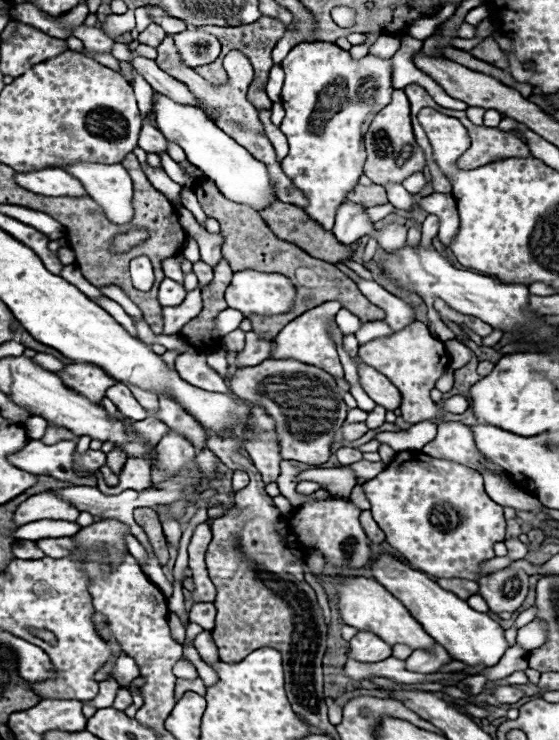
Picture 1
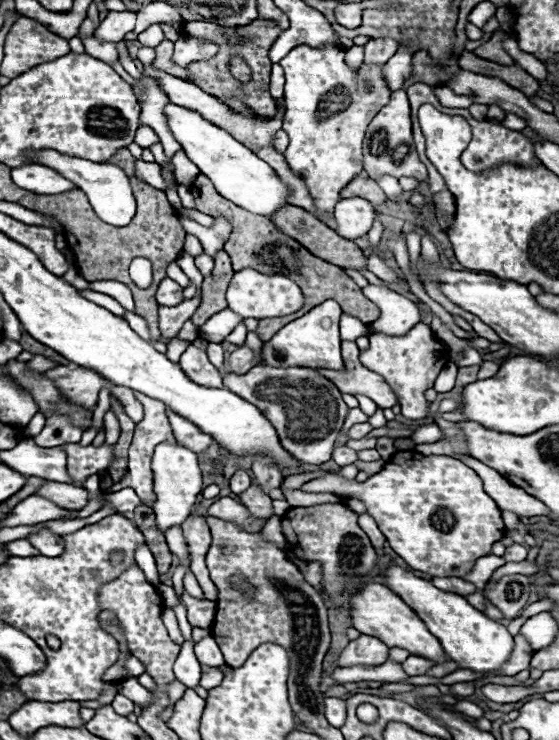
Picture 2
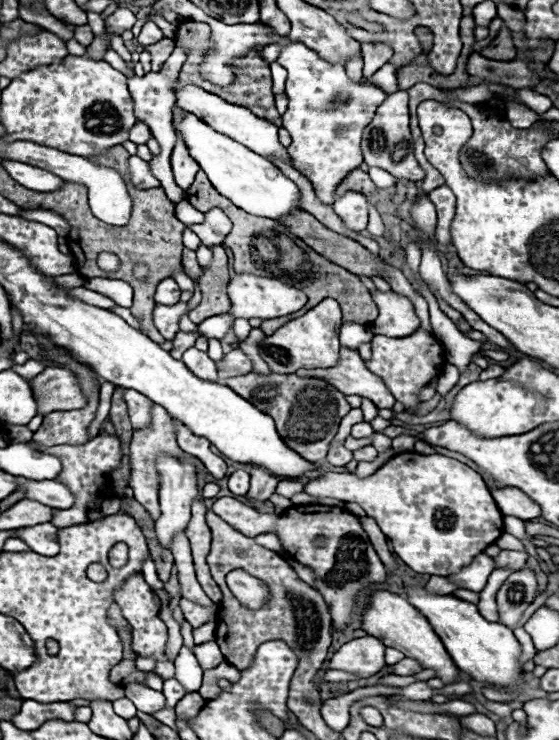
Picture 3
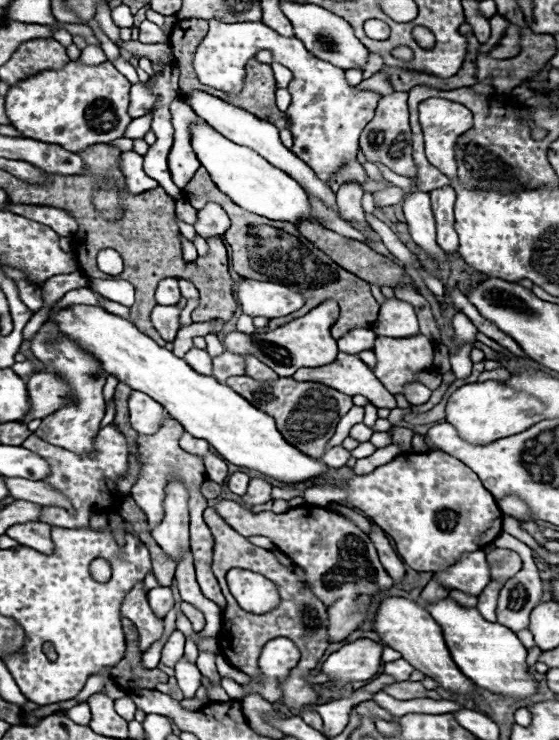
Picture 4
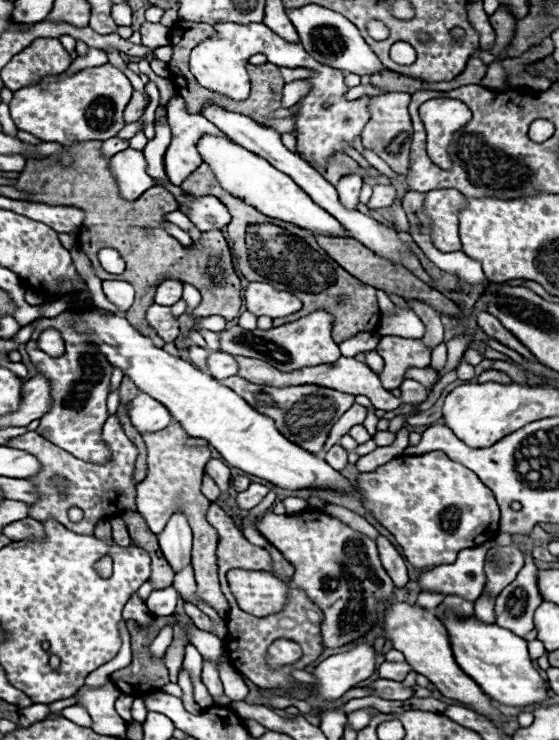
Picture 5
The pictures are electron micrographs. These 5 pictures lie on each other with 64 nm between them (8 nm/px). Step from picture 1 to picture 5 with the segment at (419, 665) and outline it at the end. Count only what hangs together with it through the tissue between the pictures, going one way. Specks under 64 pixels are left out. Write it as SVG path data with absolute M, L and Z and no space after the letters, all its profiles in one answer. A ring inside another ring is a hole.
M384 662L384 664L378 668L380 678L396 680L396 682L402 682L408 672L410 672L410 666L408 666L406 662Z

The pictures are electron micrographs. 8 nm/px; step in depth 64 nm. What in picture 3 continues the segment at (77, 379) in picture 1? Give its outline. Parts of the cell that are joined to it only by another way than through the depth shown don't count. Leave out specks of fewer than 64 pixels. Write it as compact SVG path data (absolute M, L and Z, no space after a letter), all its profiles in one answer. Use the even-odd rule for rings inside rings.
M60 366L46 368L36 378L32 378L30 386L38 402L38 414L42 416L56 410L84 408L88 404L88 398L82 392L76 374Z

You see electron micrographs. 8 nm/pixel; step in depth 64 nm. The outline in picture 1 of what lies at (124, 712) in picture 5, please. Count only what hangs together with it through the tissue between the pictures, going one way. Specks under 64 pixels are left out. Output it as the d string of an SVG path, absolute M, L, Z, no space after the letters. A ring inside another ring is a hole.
M120 686L120 688L118 688L118 694L116 694L116 700L114 700L112 706L114 706L116 710L126 710L130 704L132 704L132 694L130 694L130 690L124 688L124 686Z

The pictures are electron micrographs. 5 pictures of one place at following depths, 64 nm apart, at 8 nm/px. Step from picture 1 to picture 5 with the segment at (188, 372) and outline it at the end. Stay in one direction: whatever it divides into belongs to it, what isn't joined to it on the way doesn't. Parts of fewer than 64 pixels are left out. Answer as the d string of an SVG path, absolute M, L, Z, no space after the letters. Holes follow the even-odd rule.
M190 346L190 348L188 348L188 354L190 354L190 362L192 362L192 364L194 364L198 370L206 372L208 350L204 350L204 348L200 348L200 346Z

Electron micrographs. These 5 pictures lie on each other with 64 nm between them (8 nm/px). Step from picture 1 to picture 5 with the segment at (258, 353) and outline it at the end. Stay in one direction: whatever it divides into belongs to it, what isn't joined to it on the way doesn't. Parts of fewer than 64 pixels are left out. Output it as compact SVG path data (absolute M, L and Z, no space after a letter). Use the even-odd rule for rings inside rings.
M214 352L208 356L208 372L216 380L224 380L224 378L238 374L238 362L228 352Z

